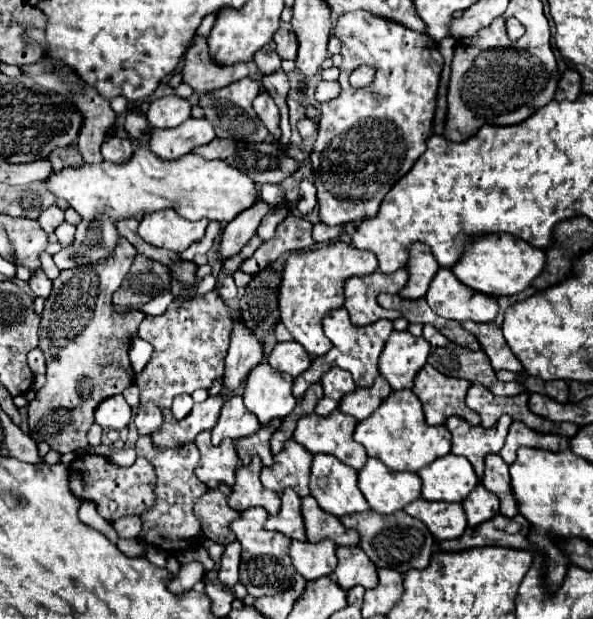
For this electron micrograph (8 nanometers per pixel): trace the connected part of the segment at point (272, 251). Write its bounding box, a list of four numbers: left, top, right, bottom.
[240,215,314,273]

